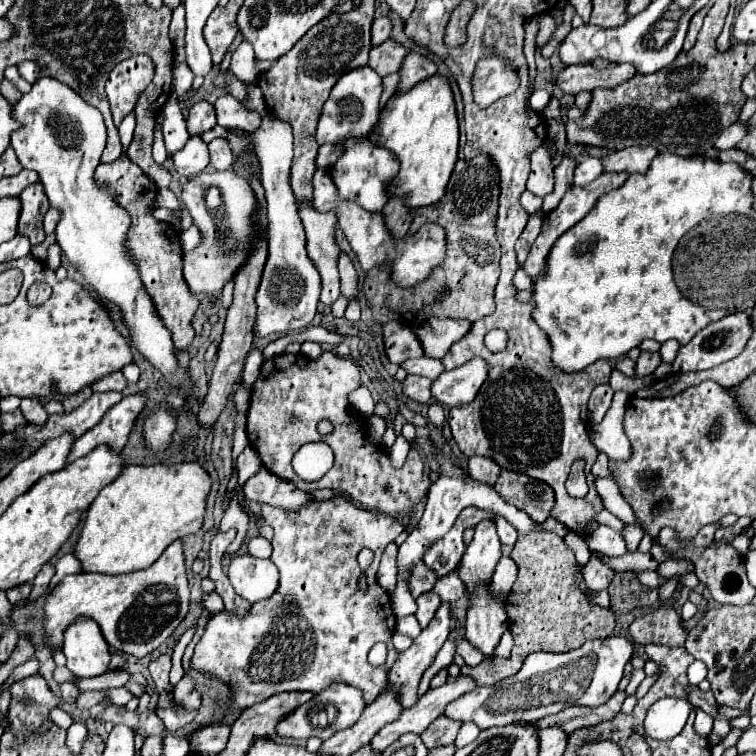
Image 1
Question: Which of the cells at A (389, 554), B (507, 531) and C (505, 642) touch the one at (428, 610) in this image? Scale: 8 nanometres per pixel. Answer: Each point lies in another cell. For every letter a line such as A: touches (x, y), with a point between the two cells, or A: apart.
A: apart
B: apart
C: apart

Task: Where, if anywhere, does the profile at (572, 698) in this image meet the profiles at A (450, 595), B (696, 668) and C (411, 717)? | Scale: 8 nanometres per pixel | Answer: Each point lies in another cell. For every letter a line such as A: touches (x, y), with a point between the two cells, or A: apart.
A: apart
B: apart
C: touches (457, 698)

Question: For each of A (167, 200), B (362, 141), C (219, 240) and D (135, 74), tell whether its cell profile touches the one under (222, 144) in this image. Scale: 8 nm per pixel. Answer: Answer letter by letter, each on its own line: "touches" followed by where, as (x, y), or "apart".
A: apart
B: apart
C: touches (219, 170)
D: apart

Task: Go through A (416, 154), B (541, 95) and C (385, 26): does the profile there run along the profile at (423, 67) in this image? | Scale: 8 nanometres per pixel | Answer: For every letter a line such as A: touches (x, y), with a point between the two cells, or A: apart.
A: touches (416, 83)
B: apart
C: apart

